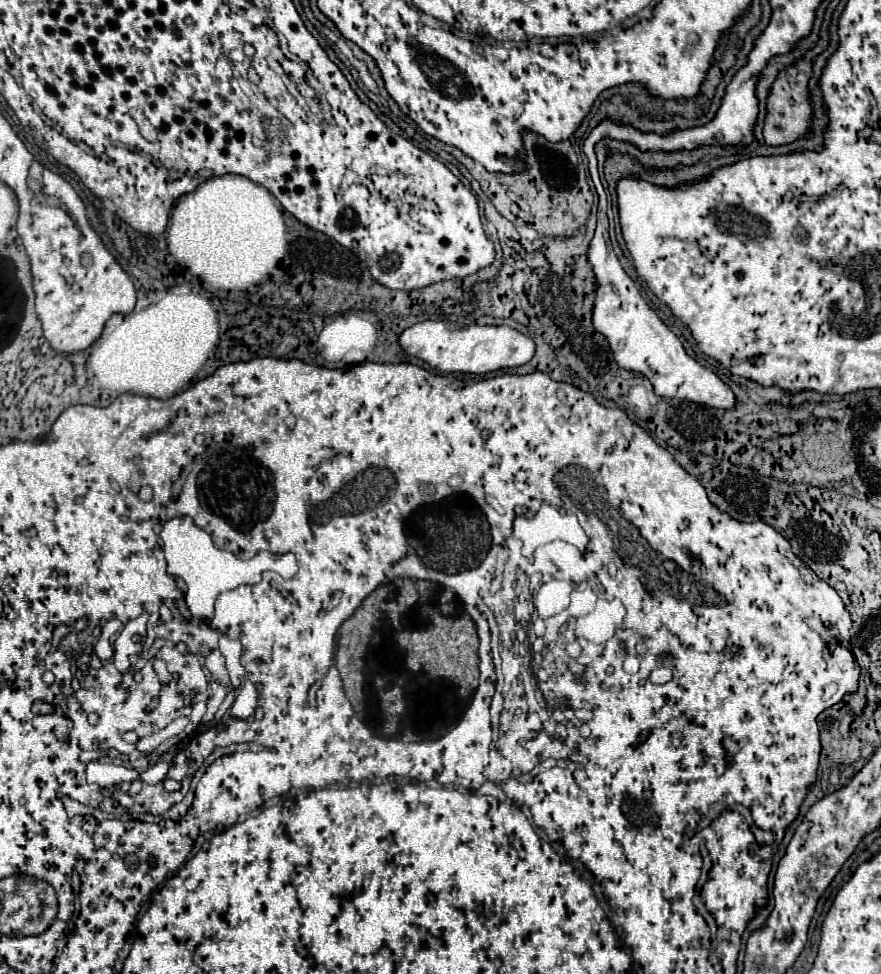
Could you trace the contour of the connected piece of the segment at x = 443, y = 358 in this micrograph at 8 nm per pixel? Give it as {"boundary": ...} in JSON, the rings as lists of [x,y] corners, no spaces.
{"boundary":[[[441,320],[419,322],[403,330],[399,344],[407,354],[425,360],[435,370],[463,374],[487,374],[501,368],[515,368],[529,362],[535,354],[535,342],[509,326],[459,326]]]}

